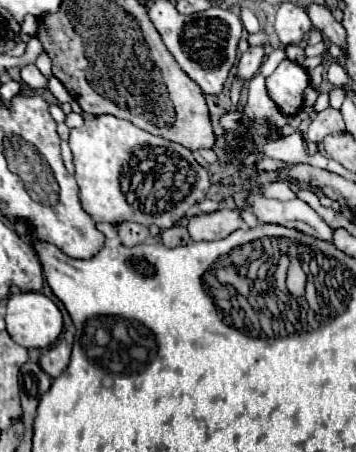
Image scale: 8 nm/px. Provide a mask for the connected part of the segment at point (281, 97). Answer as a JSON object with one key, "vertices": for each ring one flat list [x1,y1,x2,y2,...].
{"vertices":[[283,59,275,73,267,77,267,89,271,93,271,99,279,103,279,109,285,115,295,115,303,107,303,89,309,85,309,73,289,61]]}

